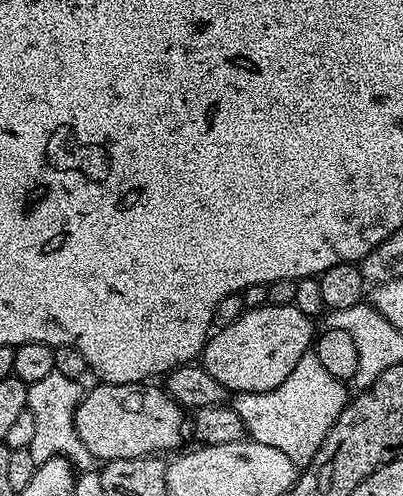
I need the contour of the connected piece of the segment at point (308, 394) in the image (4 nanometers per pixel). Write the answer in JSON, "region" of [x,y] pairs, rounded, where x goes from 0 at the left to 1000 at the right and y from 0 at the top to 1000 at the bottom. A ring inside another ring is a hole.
{"region":[[[769,706],[742,722],[732,746],[670,790],[591,790],[573,821],[588,829],[603,851],[615,885],[653,891],[653,899],[682,899],[702,907],[712,923],[739,940],[754,940],[782,923],[801,883],[831,859],[841,835],[871,804],[849,768],[821,762],[811,744],[792,730],[784,708]]]}

